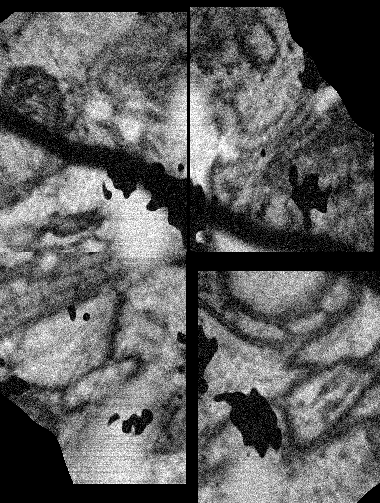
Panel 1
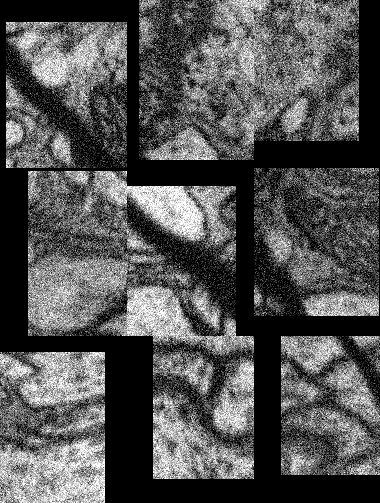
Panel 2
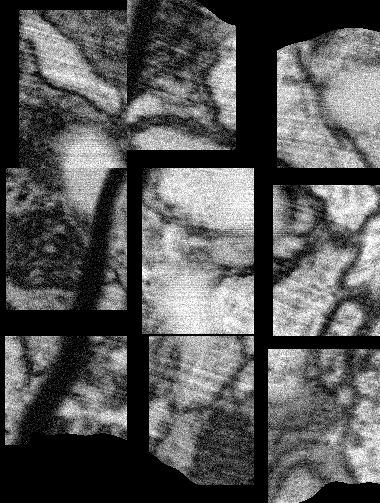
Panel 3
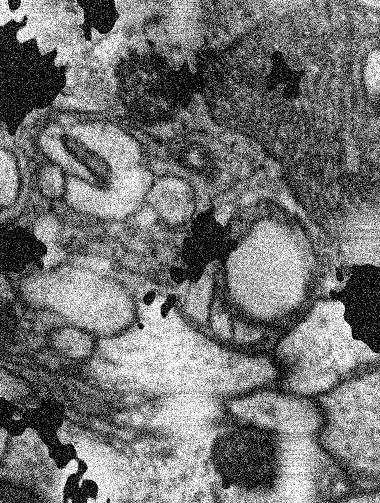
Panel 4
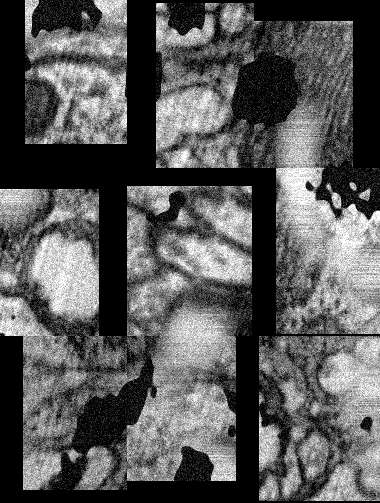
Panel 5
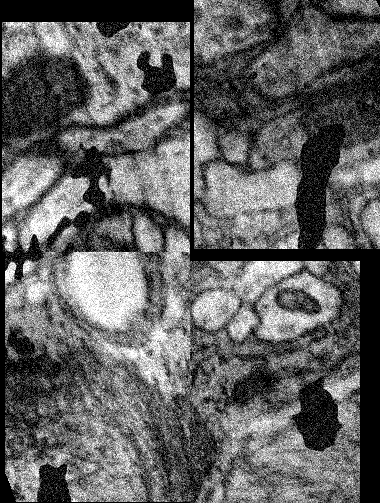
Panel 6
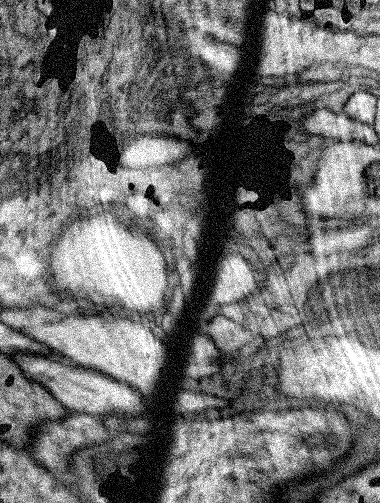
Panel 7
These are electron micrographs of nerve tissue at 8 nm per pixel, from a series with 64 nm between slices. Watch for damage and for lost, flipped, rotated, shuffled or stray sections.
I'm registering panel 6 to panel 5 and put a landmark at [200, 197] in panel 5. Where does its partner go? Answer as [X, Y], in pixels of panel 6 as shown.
[49, 224]

